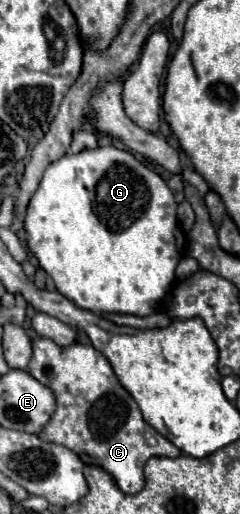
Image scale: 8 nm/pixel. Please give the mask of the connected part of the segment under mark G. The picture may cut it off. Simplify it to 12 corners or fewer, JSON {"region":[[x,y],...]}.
{"region":[[114,146],[62,156],[28,248],[90,312],[148,316],[186,236]]}

